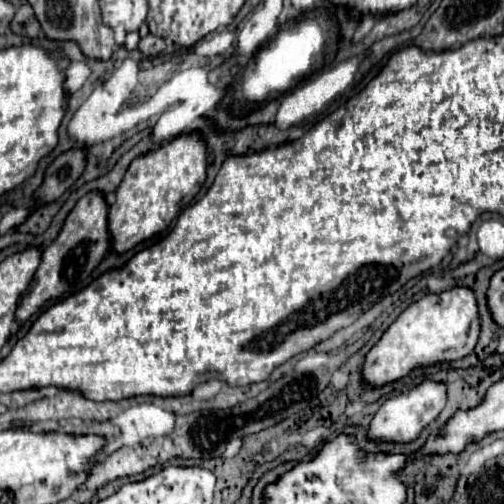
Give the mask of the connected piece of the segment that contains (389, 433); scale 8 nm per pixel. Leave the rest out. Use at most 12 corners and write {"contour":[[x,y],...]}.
{"contour":[[424,379],[382,403],[368,437],[414,441],[448,399]]}

